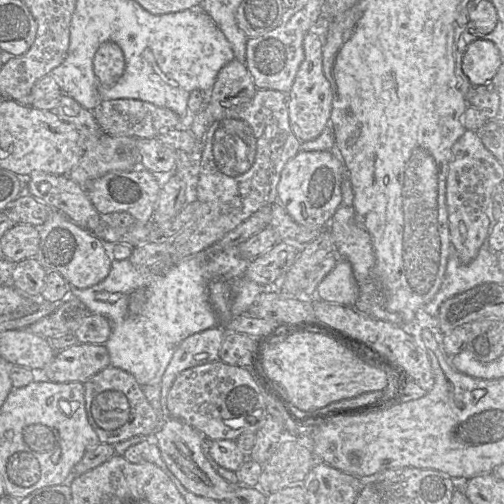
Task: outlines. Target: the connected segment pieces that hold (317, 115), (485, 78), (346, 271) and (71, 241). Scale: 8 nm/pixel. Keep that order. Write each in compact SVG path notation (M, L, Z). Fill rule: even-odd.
M320 13L317 21L303 39L304 59L295 75L288 92L288 117L293 134L301 142L315 139L330 120L332 111L332 90L323 72L322 46L325 42L330 23Z
M477 39L471 42L462 56L462 71L476 86L490 83L500 65L499 51L489 40Z
M338 258L334 268L317 286L316 293L324 301L354 306L358 297L358 287L351 264Z
M54 210L43 225L36 228L39 232L39 247L35 259L46 271L58 272L72 288L77 289L89 288L107 277L111 261L104 250L101 240L91 232L79 227L57 210Z

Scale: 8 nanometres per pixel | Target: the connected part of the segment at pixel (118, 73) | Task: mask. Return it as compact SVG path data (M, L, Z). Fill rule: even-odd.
M111 41L102 43L93 58L93 70L102 87L112 87L122 76L125 59L120 47Z

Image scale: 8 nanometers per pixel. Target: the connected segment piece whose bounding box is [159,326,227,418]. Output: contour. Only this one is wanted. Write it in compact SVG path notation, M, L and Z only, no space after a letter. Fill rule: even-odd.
M216 326L192 334L178 345L159 383L161 417L171 417L167 396L179 373L197 365L221 361L219 351L226 333L224 328Z

